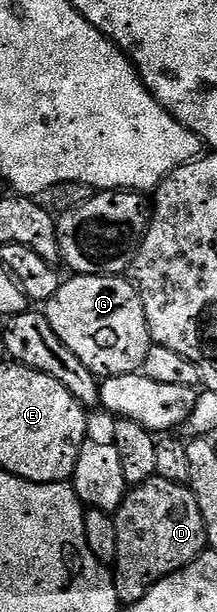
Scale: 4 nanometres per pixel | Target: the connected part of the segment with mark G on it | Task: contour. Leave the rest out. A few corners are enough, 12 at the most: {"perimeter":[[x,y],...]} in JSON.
{"perimeter":[[74,275],[44,304],[99,377],[141,372],[152,340],[137,286]]}

